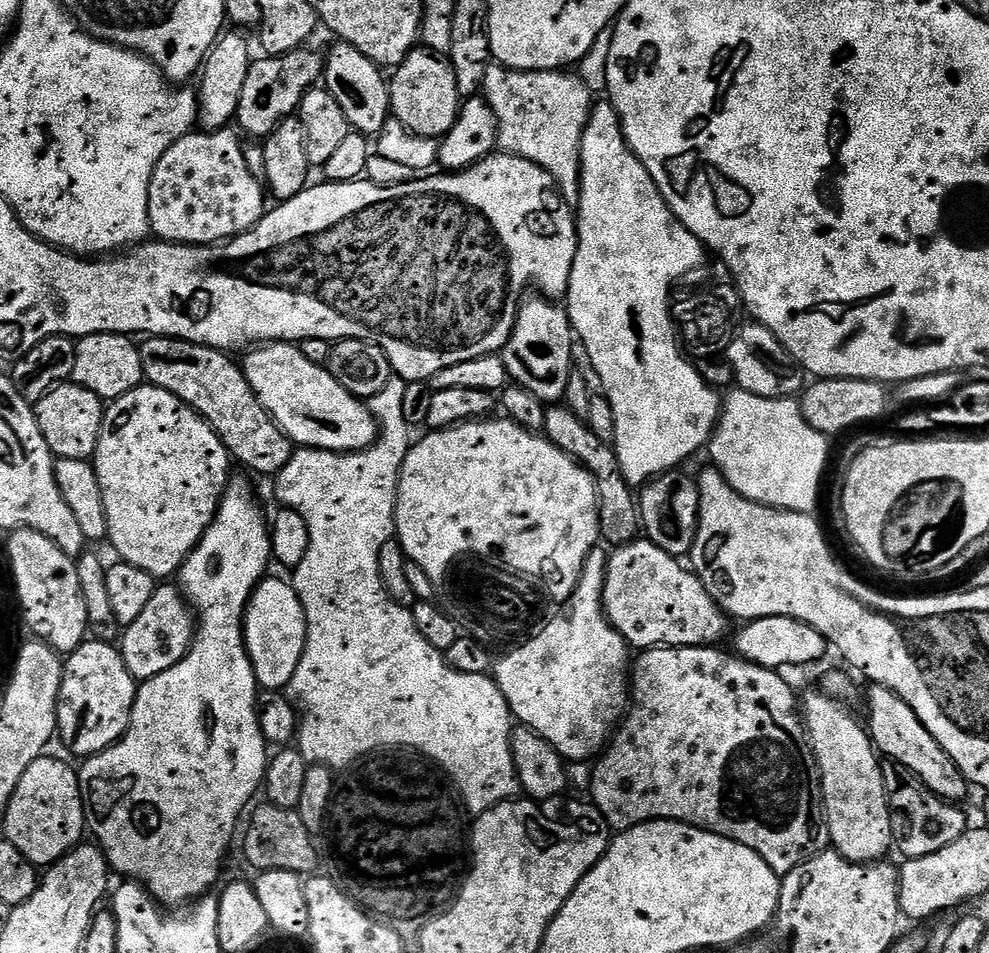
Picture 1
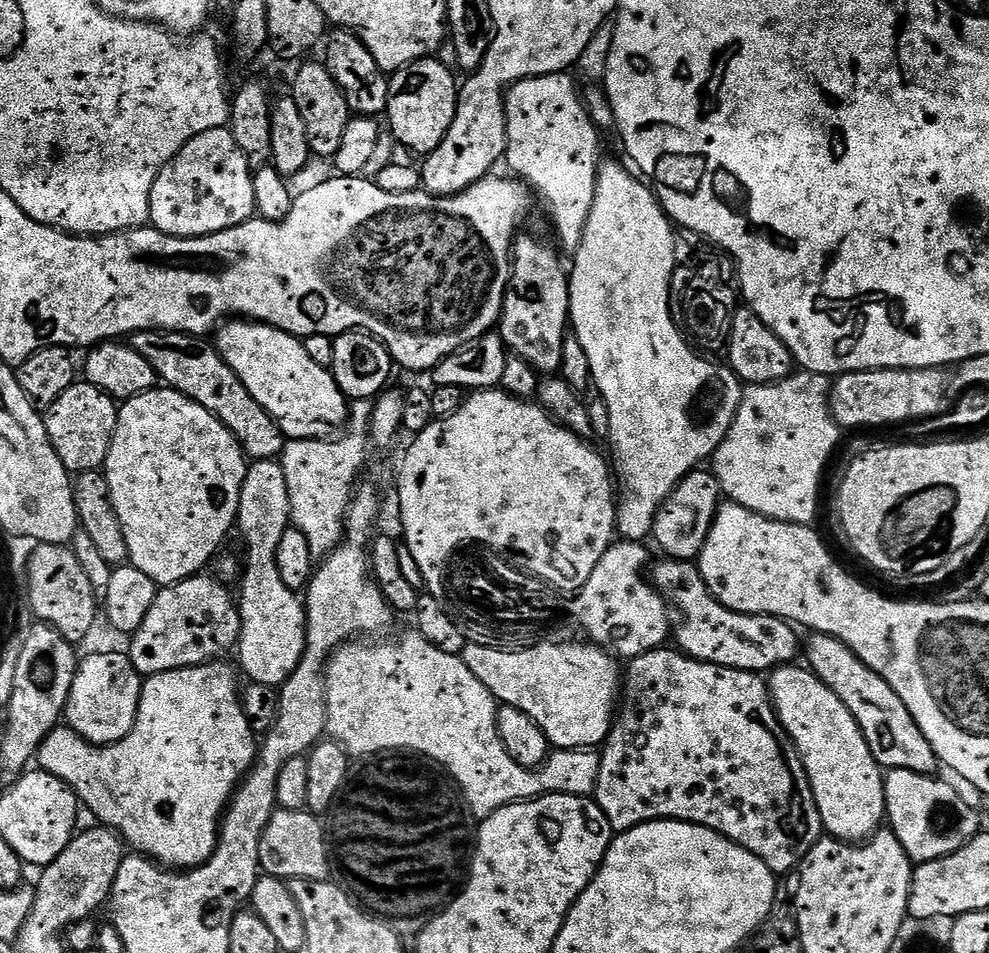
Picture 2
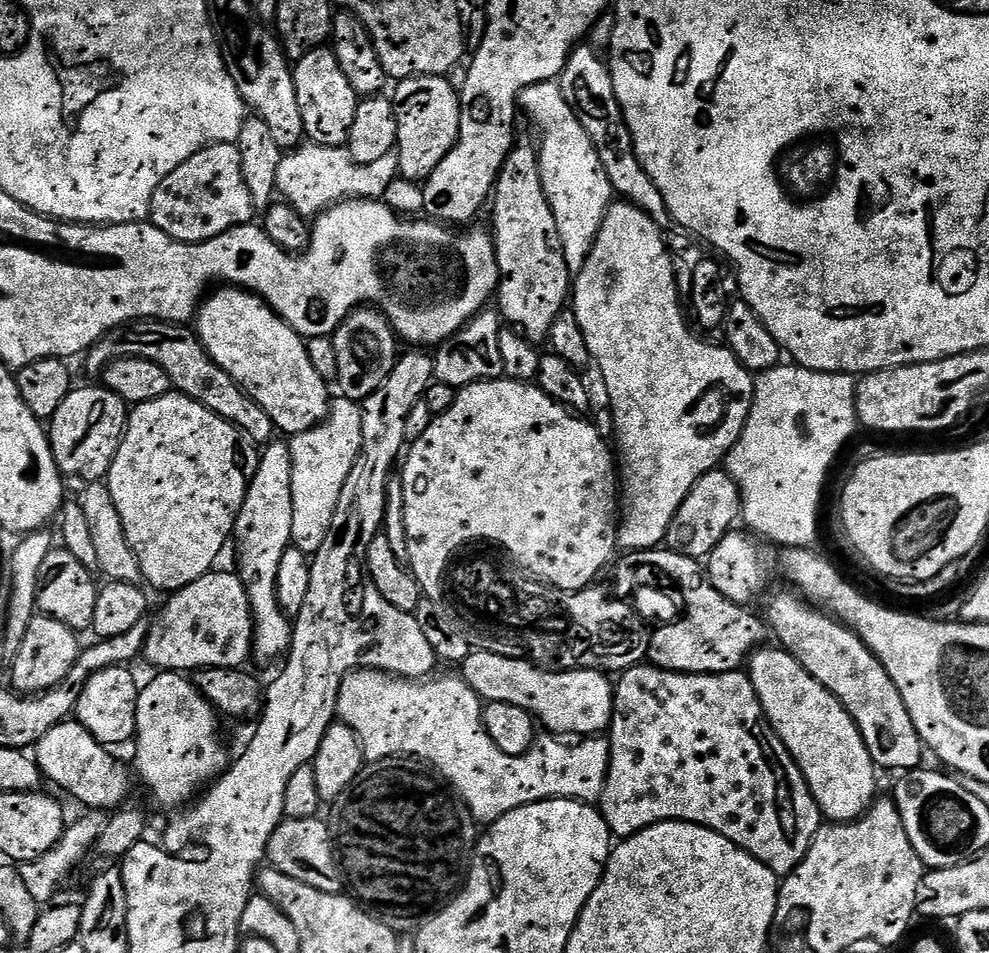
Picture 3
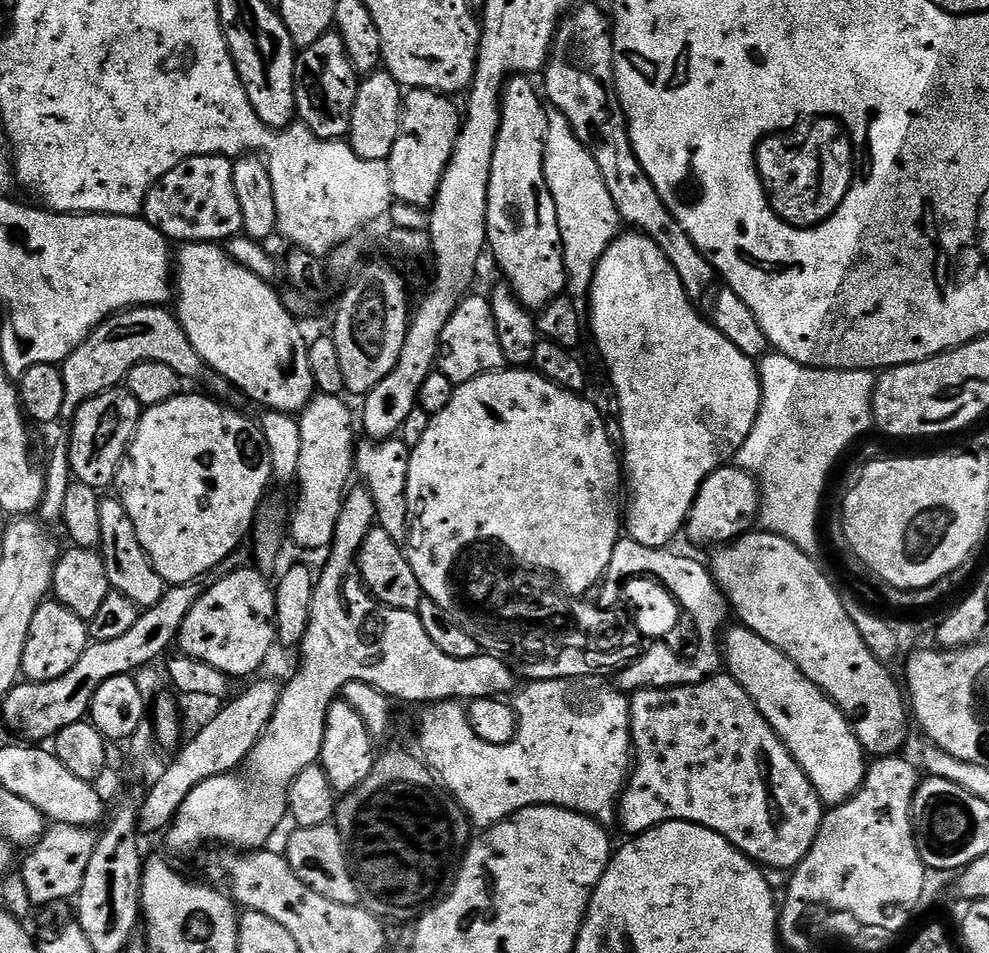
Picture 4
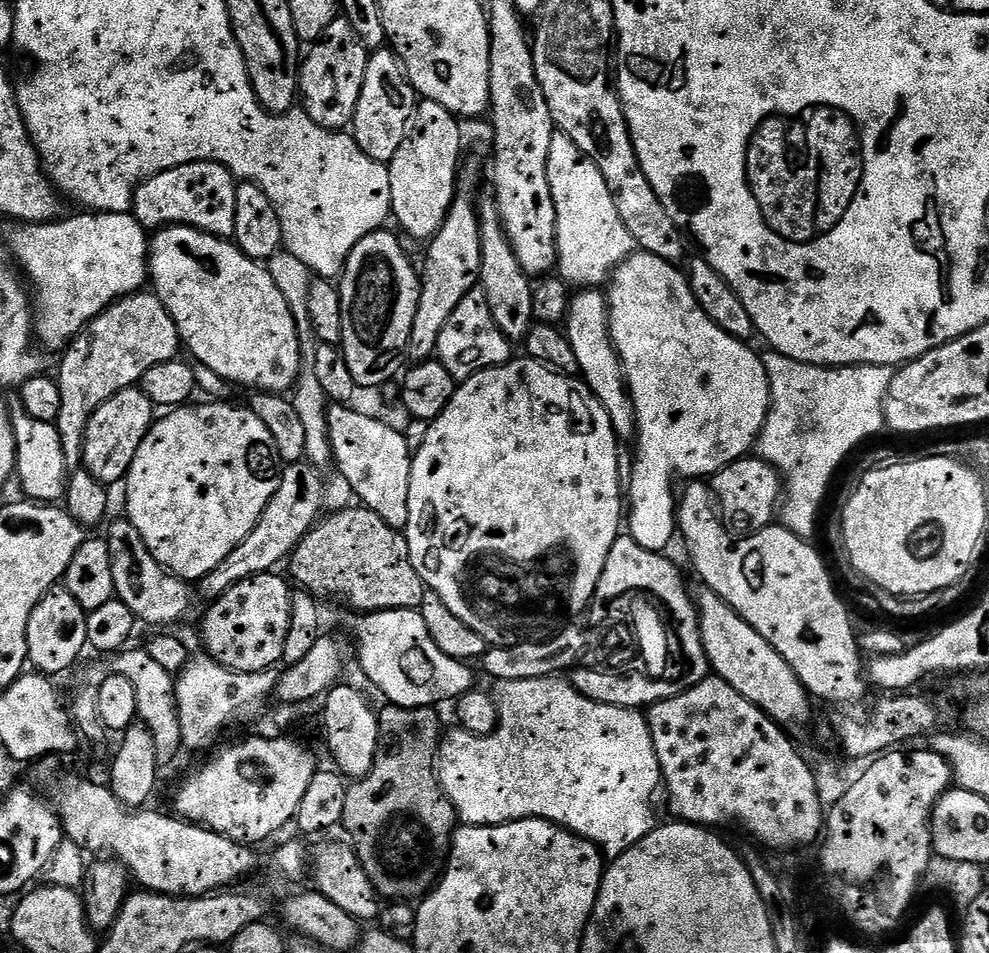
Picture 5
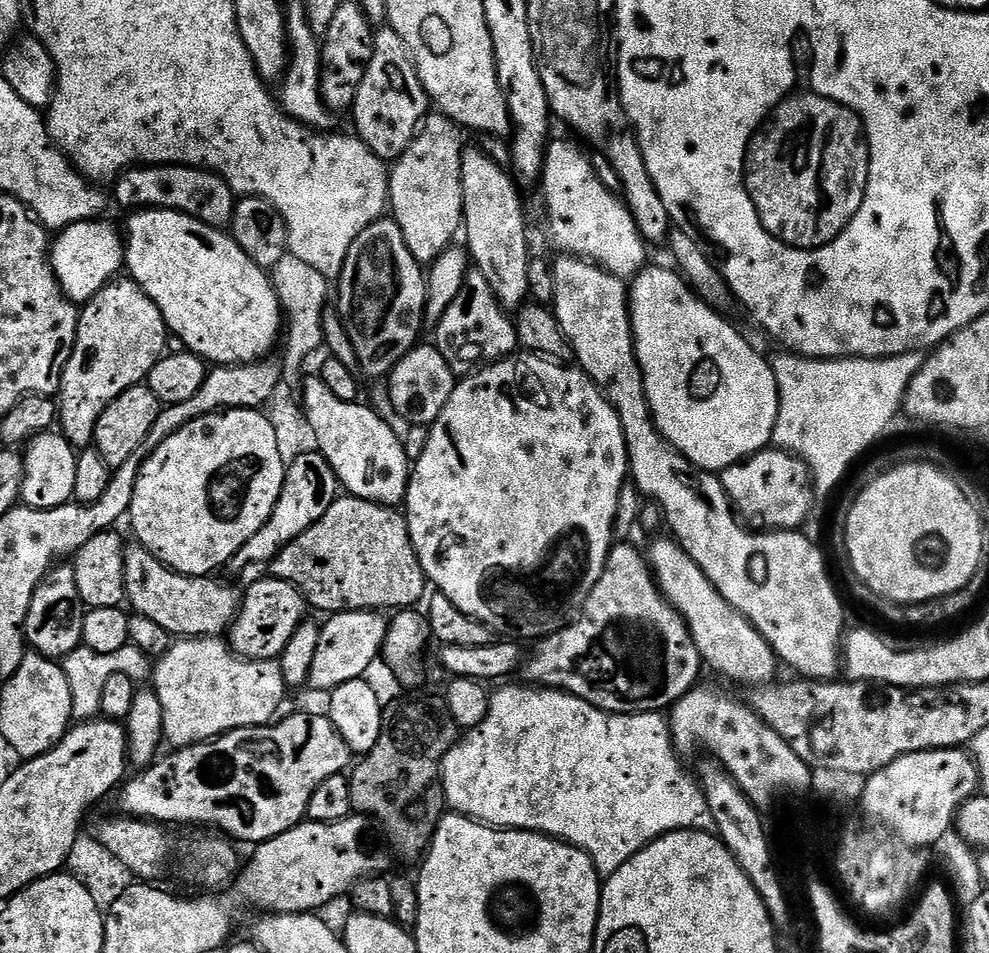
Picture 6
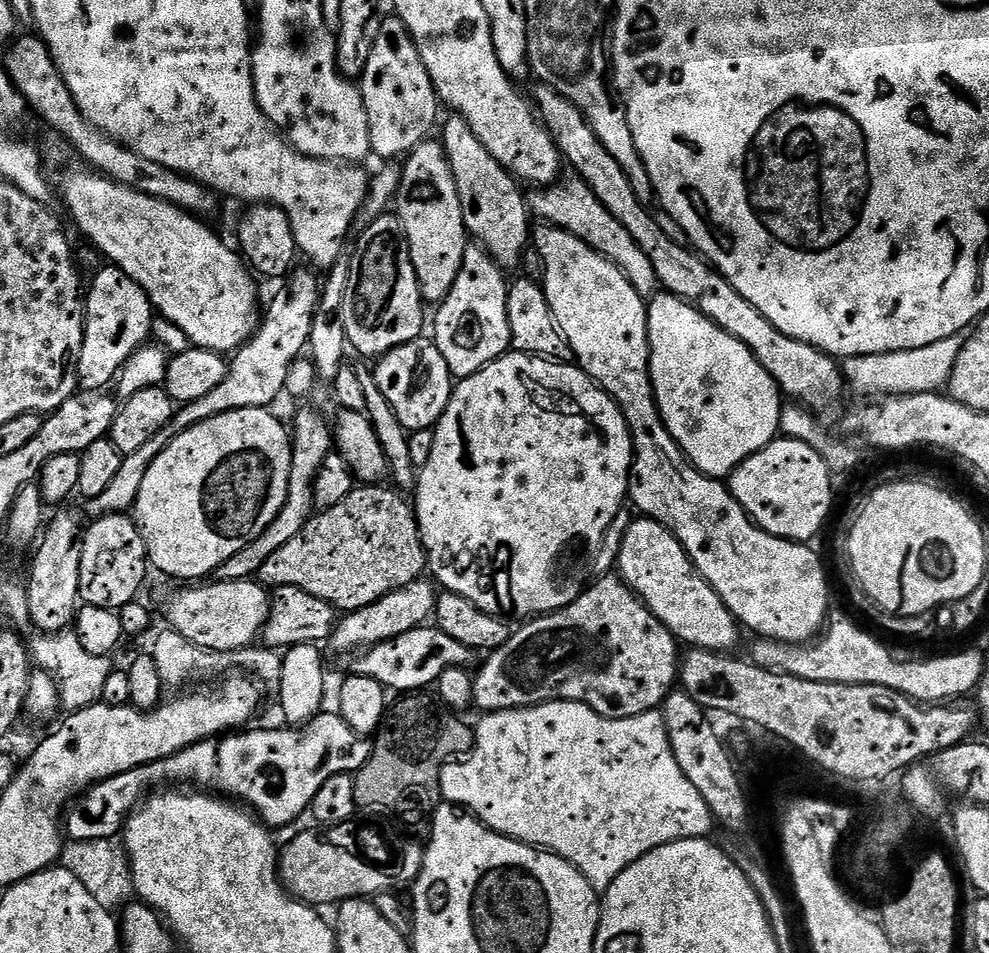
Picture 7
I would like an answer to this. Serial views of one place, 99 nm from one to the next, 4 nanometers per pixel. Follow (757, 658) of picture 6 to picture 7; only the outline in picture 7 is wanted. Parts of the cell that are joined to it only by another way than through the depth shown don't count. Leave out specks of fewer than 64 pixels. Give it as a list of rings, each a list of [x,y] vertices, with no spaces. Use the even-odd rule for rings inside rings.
[[[633,519],[630,530],[626,530],[626,538],[622,542],[618,575],[643,600],[645,606],[672,631],[673,636],[681,645],[688,644],[684,646],[728,654],[739,642],[740,632],[742,633],[741,625],[724,604],[724,599],[696,571],[691,558],[676,540],[676,536],[657,520]]]

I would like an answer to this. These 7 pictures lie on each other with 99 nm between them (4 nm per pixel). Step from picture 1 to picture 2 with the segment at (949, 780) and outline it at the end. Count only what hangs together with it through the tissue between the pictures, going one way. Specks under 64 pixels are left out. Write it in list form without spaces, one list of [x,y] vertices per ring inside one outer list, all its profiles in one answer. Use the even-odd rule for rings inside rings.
[[[819,634],[809,637],[806,640],[807,667],[827,688],[834,690],[834,694],[838,694],[840,701],[850,710],[881,769],[909,768],[925,774],[935,773],[938,761],[930,742],[926,742],[910,710],[906,710],[902,698],[894,694],[891,686],[874,674],[870,666],[863,664],[841,640]]]

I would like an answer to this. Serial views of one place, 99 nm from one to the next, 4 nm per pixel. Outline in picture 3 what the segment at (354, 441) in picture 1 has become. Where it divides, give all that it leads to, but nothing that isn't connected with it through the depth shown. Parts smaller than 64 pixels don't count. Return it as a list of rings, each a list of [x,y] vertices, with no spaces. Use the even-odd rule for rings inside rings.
[[[220,286],[215,291],[201,303],[198,315],[194,320],[194,331],[209,358],[223,372],[230,374],[233,382],[240,385],[251,400],[258,402],[258,406],[262,406],[262,410],[266,410],[266,414],[270,414],[273,425],[279,431],[281,428],[282,431],[288,432],[287,434],[295,434],[310,430],[316,424],[322,423],[324,417],[328,415],[329,385],[320,377],[318,370],[314,370],[314,362],[310,362],[305,337],[297,334],[255,292],[235,286]]]

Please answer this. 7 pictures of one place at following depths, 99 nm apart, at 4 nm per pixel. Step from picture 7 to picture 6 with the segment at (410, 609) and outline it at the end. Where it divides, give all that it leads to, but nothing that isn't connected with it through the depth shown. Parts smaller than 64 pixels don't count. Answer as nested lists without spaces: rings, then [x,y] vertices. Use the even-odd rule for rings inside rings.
[[[380,610],[366,612],[333,612],[328,621],[320,624],[318,650],[306,681],[307,687],[331,692],[342,682],[355,682],[365,675],[364,671],[381,655],[384,639],[389,628],[389,617]]]

